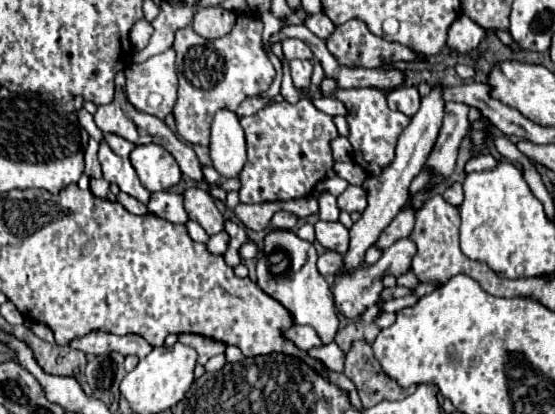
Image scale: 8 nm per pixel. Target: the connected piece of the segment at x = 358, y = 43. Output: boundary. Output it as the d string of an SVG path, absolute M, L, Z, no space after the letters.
M359 19L339 25L327 39L329 51L345 67L381 67L393 61L417 61L419 55L401 43L375 37Z

